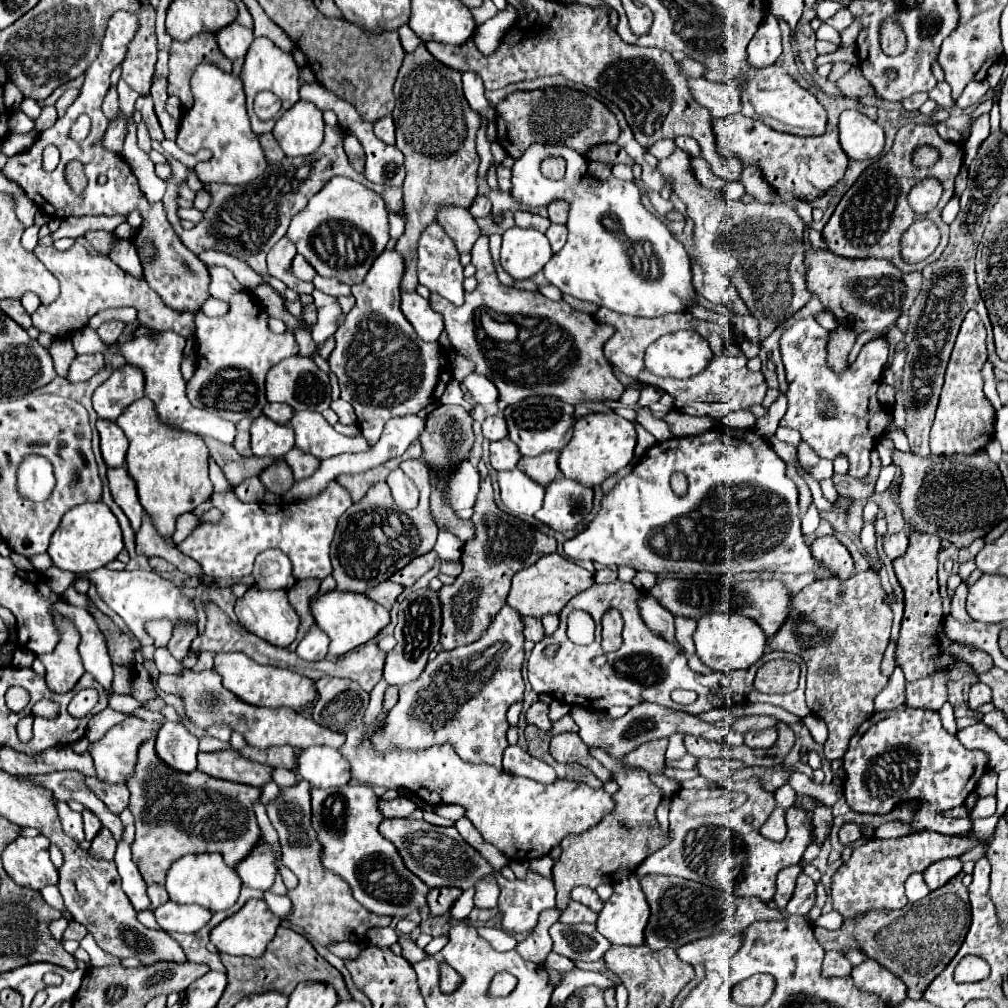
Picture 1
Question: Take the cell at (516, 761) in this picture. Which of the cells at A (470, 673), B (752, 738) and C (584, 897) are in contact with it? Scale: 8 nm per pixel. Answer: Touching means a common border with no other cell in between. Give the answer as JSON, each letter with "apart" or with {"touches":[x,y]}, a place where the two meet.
{"A":{"touches":[502,757]},"B":"apart","C":"apart"}

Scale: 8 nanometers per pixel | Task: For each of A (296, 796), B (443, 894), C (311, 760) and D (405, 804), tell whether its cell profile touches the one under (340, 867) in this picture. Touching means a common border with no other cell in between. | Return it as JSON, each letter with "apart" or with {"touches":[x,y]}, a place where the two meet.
{"A":{"touches":[333,872]},"B":{"touches":[428,895]},"C":{"touches":[329,787]},"D":{"touches":[379,809]}}

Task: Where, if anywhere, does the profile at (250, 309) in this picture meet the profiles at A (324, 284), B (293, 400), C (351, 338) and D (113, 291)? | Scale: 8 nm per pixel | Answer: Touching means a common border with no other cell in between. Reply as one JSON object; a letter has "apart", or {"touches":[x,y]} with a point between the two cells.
{"A":"apart","B":{"touches":[267,373]},"C":"apart","D":{"touches":[194,324]}}

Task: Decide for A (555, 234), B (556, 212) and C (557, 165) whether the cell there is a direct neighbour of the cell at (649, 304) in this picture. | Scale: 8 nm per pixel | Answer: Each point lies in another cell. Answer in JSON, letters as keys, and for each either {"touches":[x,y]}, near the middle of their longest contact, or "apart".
{"A":{"touches":[566,240]},"B":{"touches":[568,208]},"C":{"touches":[550,178]}}

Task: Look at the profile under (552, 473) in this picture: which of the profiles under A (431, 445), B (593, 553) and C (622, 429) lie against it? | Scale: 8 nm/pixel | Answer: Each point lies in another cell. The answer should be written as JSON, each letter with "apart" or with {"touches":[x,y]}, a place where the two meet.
{"A":"apart","B":"apart","C":{"touches":[557,464]}}

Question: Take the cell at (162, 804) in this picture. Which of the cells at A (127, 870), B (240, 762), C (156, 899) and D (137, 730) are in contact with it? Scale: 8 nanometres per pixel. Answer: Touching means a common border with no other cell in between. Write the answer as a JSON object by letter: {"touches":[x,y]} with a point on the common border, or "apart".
{"A":{"touches":[133,859]},"B":{"touches":[227,780]},"C":{"touches":[155,883]},"D":{"touches":[137,759]}}

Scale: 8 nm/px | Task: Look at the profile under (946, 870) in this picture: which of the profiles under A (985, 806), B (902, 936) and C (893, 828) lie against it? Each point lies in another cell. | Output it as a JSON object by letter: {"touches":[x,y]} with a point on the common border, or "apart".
{"A":"apart","B":{"touches":[946,882]},"C":"apart"}

